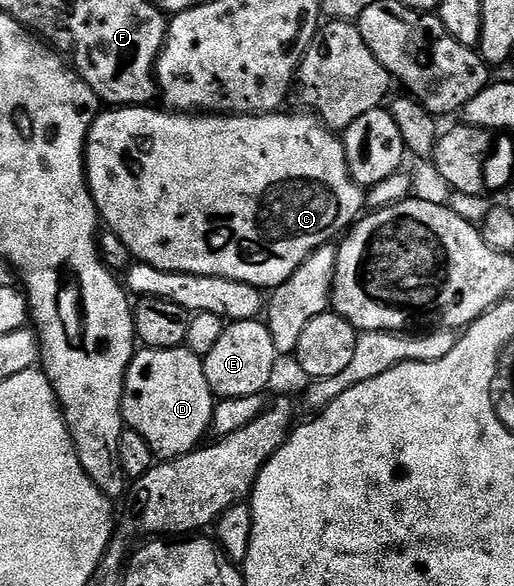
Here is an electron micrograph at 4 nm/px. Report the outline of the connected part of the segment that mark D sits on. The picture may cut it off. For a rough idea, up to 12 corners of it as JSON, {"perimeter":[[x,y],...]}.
{"perimeter":[[186,346],[141,347],[120,413],[167,462],[201,447],[217,406]]}

